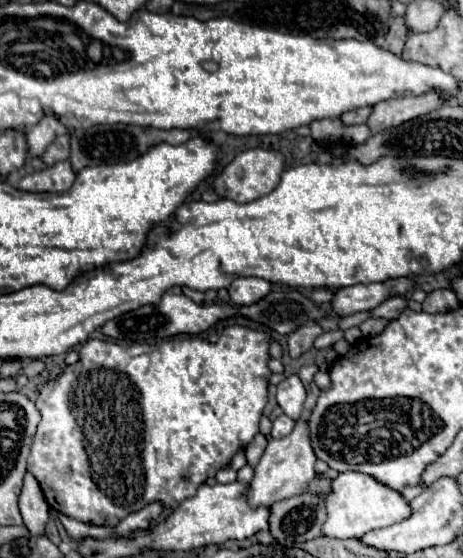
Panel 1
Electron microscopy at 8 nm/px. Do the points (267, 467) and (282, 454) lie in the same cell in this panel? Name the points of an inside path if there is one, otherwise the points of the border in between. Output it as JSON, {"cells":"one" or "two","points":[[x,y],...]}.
{"cells":"one","points":[[272,459]]}

